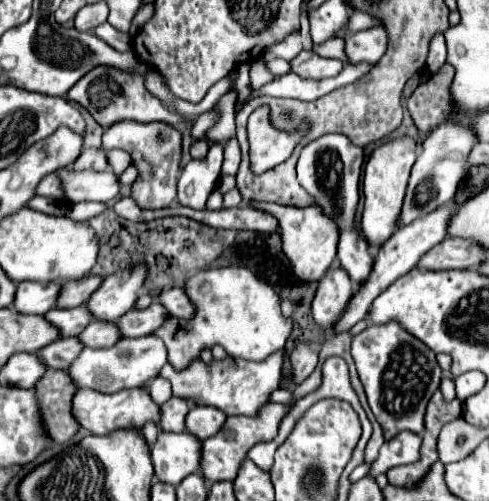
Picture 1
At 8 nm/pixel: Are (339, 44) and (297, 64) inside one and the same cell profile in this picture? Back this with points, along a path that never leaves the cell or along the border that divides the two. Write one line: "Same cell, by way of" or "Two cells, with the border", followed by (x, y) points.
Two cells, with the border (313, 51), (315, 51), (315, 53), (318, 53), (319, 55), (322, 55), (323, 57), (338, 59), (340, 62), (342, 62), (342, 64), (344, 64)

